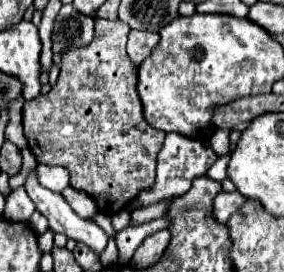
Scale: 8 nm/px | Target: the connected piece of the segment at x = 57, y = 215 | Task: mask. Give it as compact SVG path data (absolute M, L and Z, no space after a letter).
M31 173L25 183L27 195L35 203L35 207L47 217L49 227L55 233L63 233L65 237L75 239L77 243L85 243L91 251L101 255L103 249L107 247L107 239L109 239L107 233L95 221L79 217L59 193L41 187L37 179L33 179L33 175L35 173Z

